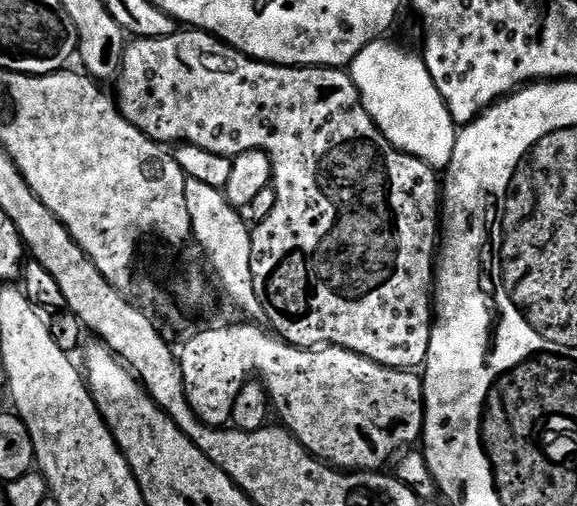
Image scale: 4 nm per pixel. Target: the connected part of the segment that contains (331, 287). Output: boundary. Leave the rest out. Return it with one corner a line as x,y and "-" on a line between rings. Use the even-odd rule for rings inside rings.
184,27
174,35
162,39
141,37
129,40
124,47
124,68
114,82
114,88
114,100
120,113
151,141
158,141
165,147
193,145
202,147
202,151
230,158
246,151
261,149
272,161
271,187
275,189
278,199
266,223
257,224
251,230
250,268
253,272
254,293
265,308
268,325
283,340
289,345
297,345
299,349
336,345
391,369
416,371
423,366
430,351
434,320
434,258
438,253
438,226
442,221
442,185
437,170
422,163
422,159
395,149
380,134
379,127
374,119
370,119
366,107
360,101
360,92
358,87
354,87
351,72
340,67
297,67
256,61
233,49
231,45
225,45
219,37
205,33
202,29

